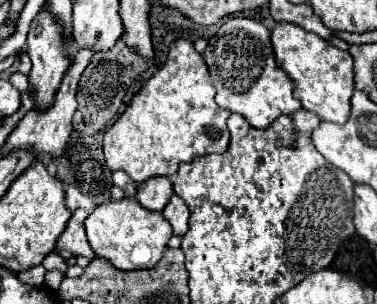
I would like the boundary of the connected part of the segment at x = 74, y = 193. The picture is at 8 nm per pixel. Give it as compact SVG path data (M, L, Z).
M68 185L65 188L66 191L66 203L68 203L68 209L74 211L78 207L84 207L86 211L92 211L96 205L88 199L88 195L84 195L79 189L76 189L74 185Z

